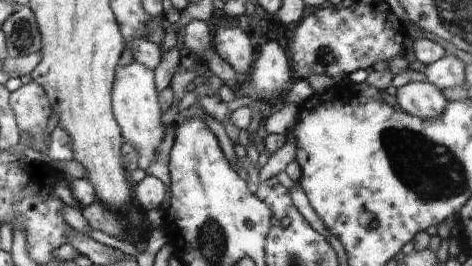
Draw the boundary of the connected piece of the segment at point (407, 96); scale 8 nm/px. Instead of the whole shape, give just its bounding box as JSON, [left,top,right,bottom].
[397,82,448,120]

